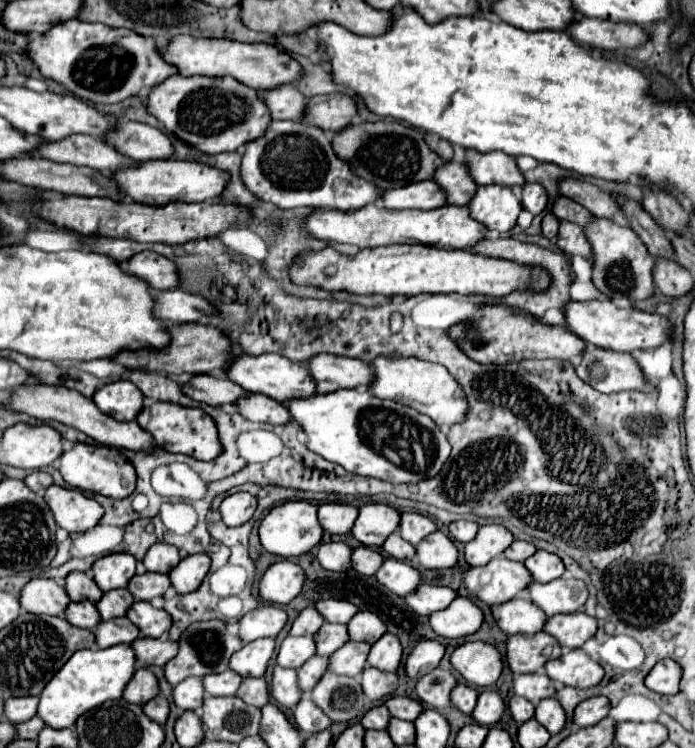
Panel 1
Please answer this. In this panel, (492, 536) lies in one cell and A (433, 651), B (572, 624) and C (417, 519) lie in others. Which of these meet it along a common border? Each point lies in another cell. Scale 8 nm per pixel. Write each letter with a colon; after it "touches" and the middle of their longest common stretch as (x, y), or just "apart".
A: apart
B: apart
C: apart

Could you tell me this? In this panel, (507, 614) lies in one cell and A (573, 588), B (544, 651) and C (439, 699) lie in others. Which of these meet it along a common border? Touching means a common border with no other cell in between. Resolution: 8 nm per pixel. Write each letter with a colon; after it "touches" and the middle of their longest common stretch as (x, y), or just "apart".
A: touches (535, 604)
B: touches (525, 634)
C: apart

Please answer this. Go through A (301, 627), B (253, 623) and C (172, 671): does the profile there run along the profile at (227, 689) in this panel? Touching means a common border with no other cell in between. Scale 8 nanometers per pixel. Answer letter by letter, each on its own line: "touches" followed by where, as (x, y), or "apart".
A: apart
B: apart
C: touches (215, 673)

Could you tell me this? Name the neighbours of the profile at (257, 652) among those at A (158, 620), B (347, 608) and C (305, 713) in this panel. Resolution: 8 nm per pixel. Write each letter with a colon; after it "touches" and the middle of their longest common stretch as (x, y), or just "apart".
A: apart
B: apart
C: apart

